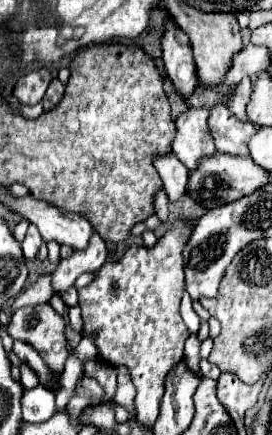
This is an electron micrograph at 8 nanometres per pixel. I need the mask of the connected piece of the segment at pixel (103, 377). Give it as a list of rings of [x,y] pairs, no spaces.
[[[93,357],[93,359],[87,359],[87,361],[83,363],[83,373],[89,373],[89,377],[97,379],[97,381],[105,387],[105,397],[99,404],[99,406],[103,406],[103,403],[109,401],[111,395],[115,393],[115,381],[117,381],[115,369],[109,367],[109,365],[101,365],[99,359]]]

